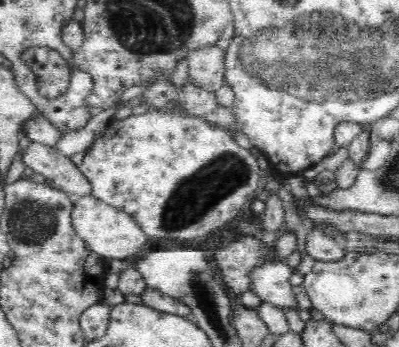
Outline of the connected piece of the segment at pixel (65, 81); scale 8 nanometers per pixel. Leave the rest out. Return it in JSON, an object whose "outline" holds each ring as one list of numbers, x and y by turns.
{"outline":[[30,46,20,52,19,58,22,64,26,65,26,69,32,71,33,86,35,86,35,93,38,96,56,99,62,93,68,92,72,71,66,68,64,60,60,58,60,54,56,50,52,50,48,46]]}

